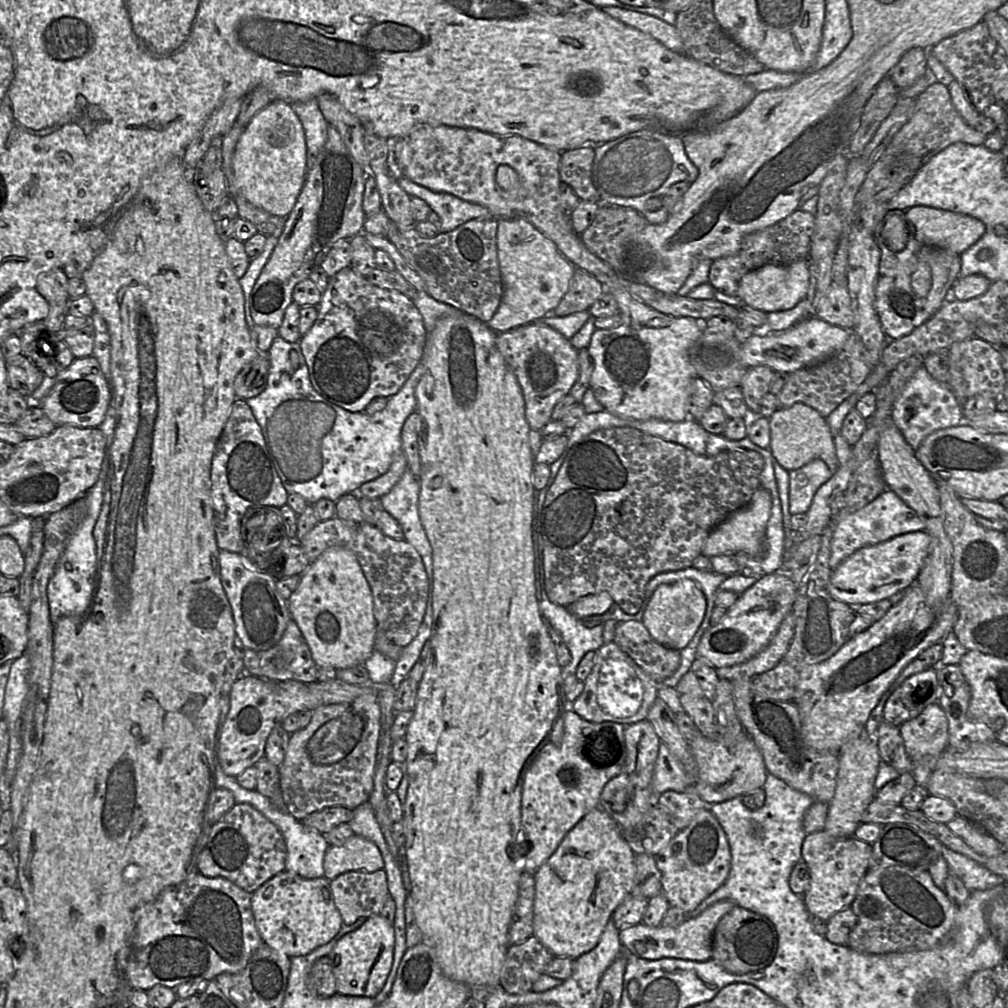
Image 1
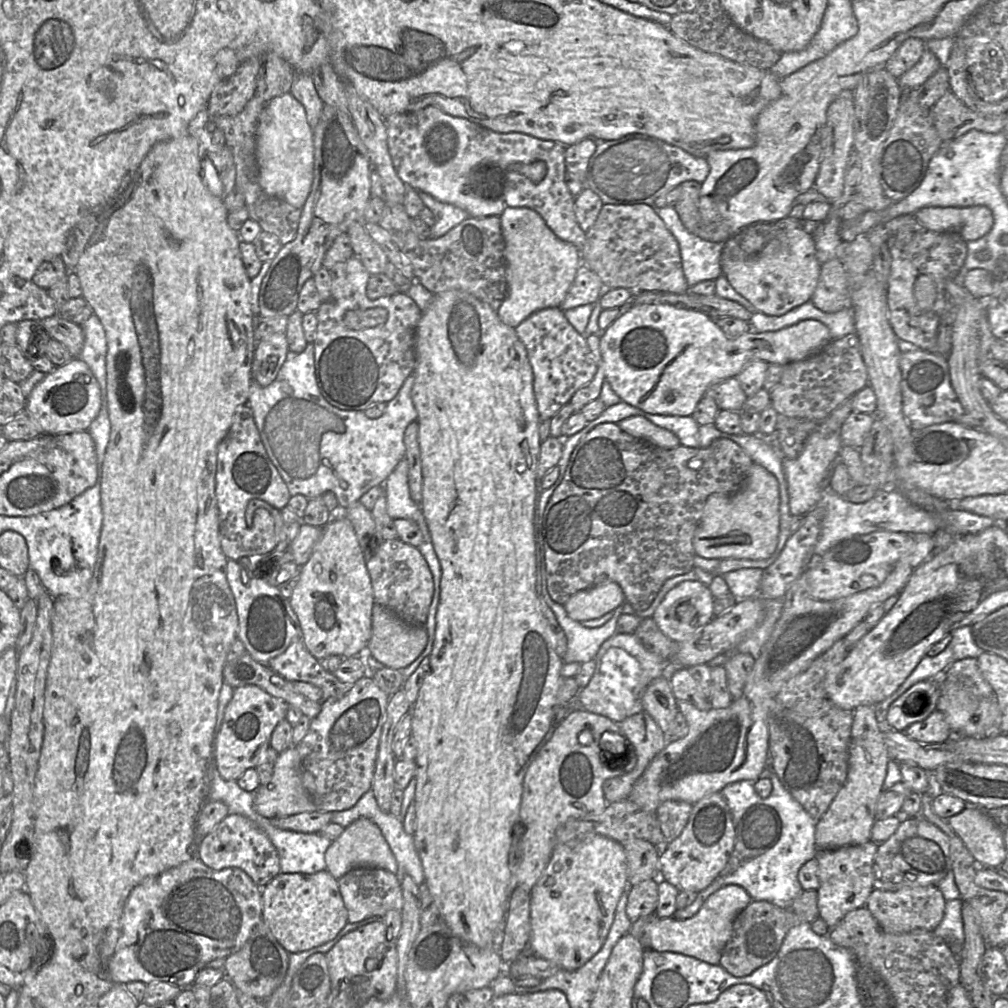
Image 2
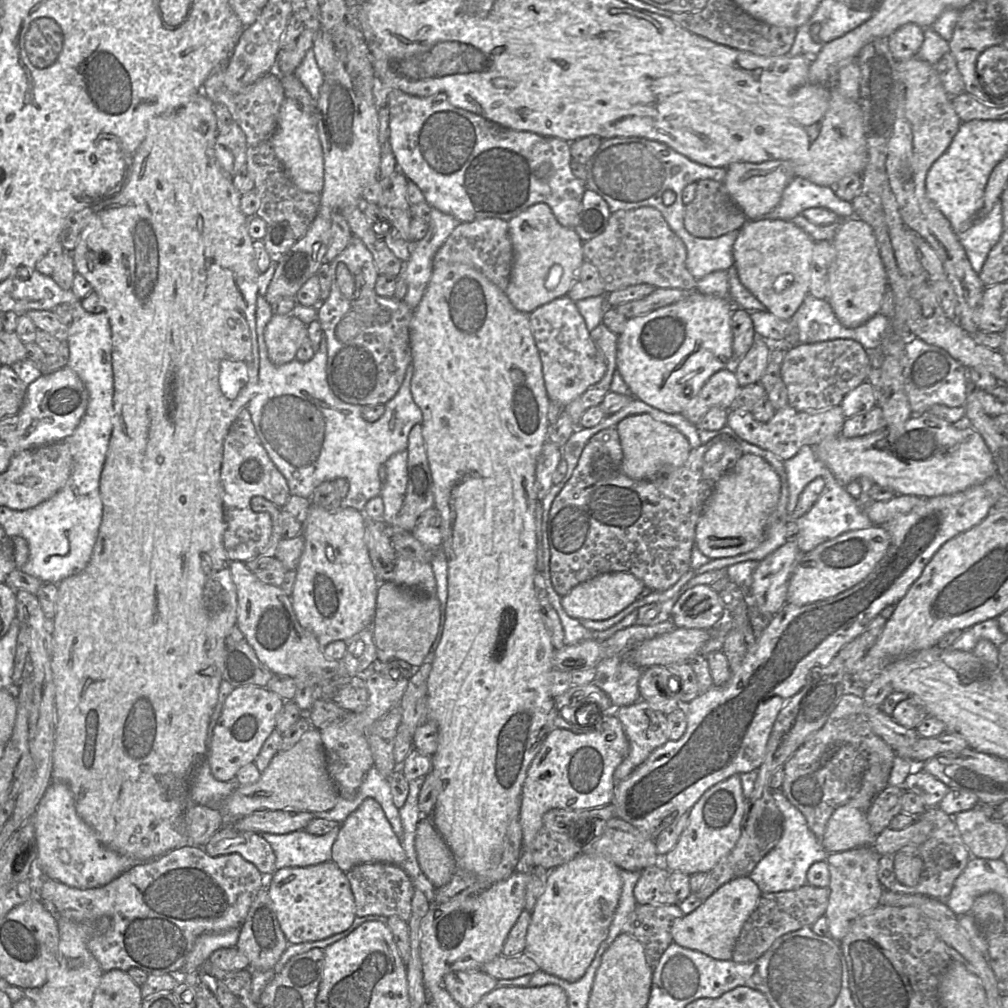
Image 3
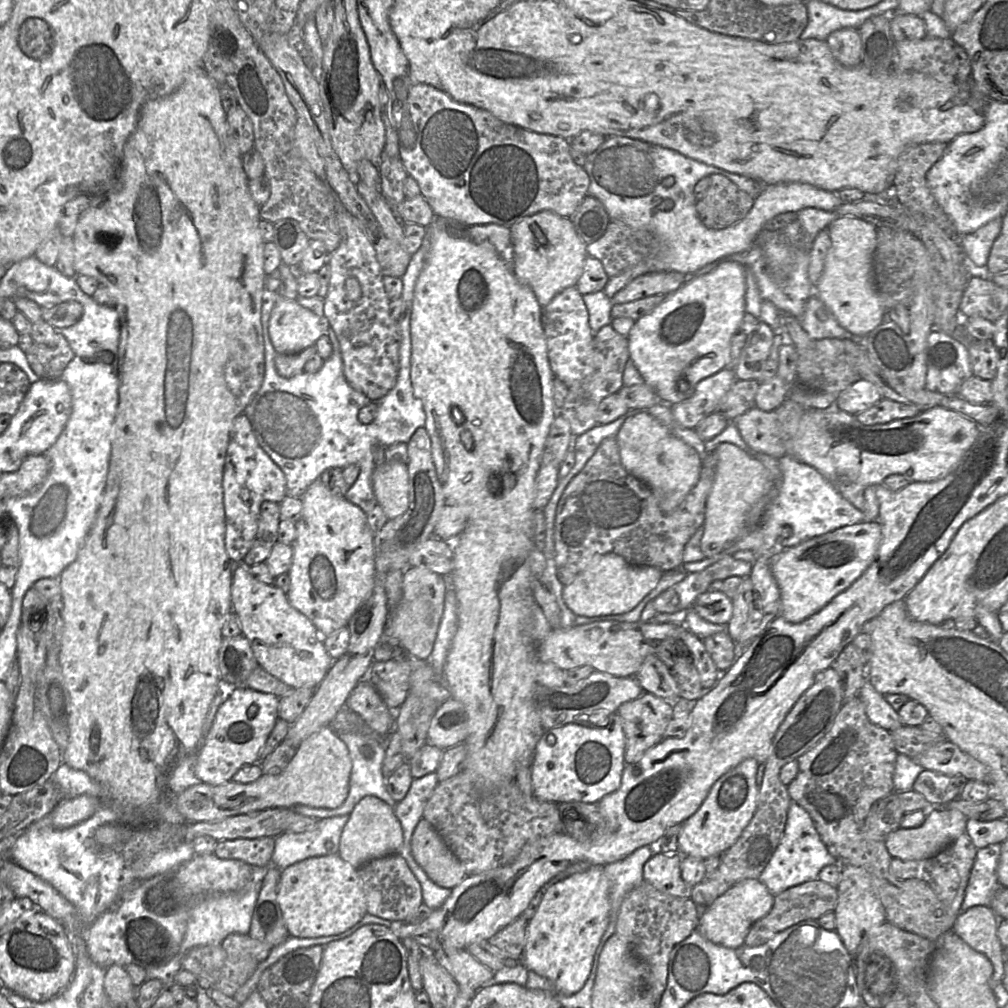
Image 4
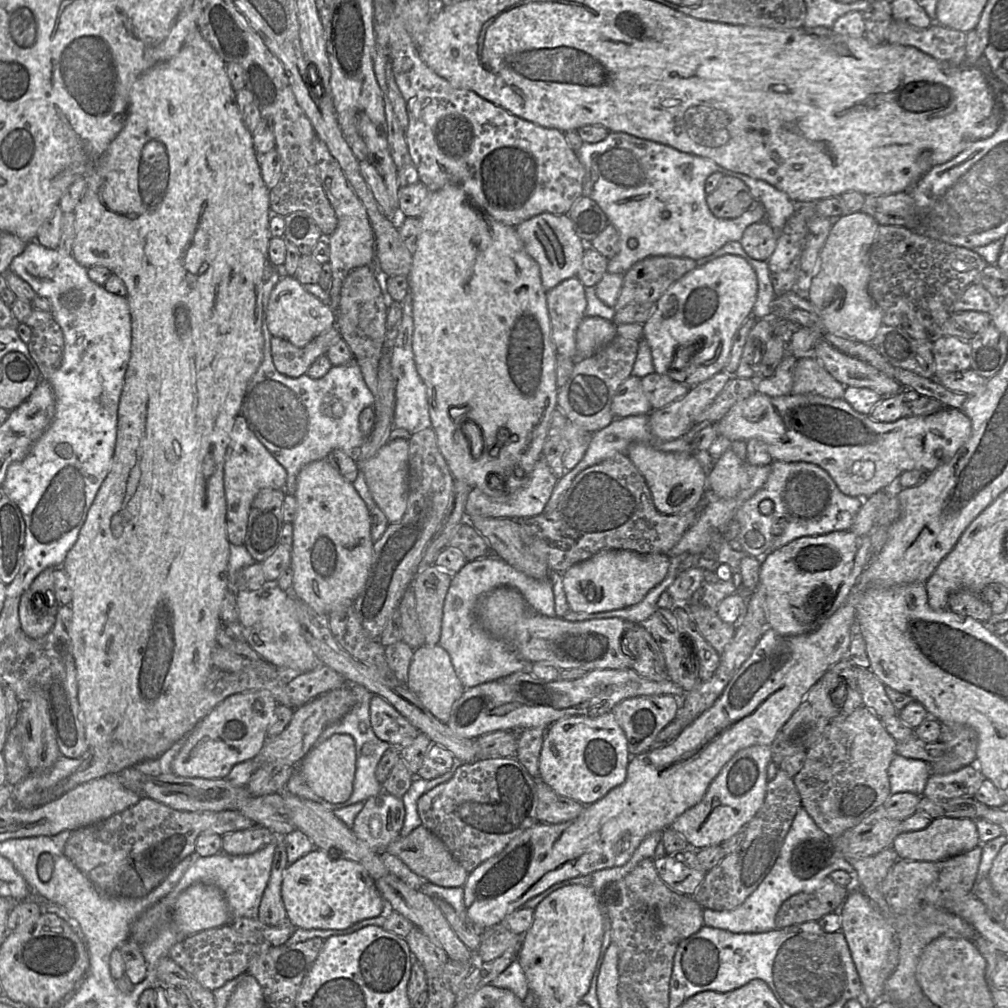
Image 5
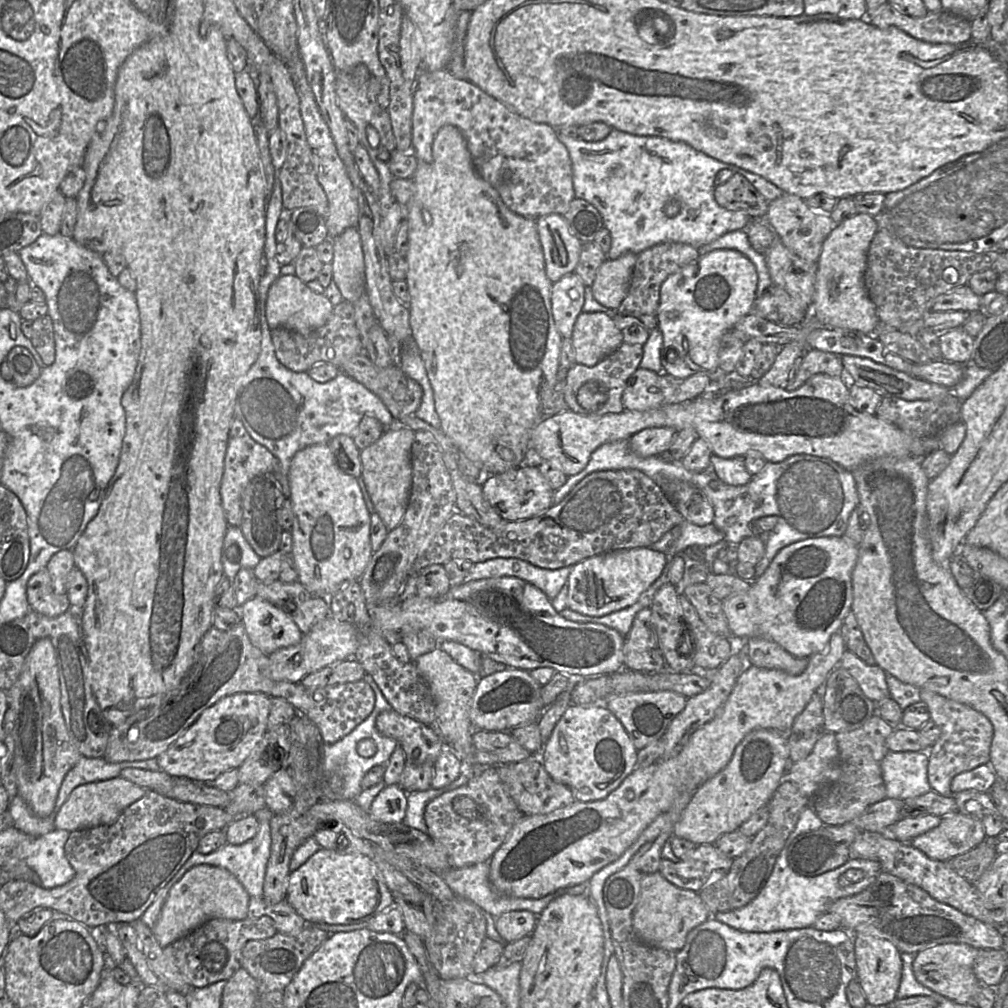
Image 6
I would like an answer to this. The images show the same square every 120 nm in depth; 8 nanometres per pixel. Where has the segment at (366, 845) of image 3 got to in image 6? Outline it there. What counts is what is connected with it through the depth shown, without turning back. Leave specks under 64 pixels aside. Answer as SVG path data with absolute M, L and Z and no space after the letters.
M386 785L368 808L370 816L384 823L402 822L407 809L407 792L399 785Z

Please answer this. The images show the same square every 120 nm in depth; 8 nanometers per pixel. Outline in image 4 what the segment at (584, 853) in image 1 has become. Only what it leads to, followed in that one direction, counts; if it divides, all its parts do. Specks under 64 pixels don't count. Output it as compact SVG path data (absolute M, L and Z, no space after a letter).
M590 865L583 872L574 873L550 886L531 920L527 923L525 945L520 962L528 971L547 978L564 995L577 993L584 986L593 963L593 957L609 923L610 883L603 866Z

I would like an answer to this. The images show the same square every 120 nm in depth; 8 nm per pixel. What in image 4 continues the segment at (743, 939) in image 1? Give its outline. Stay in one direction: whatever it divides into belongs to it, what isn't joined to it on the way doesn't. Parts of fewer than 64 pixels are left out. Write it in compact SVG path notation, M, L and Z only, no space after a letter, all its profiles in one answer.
M819 879L793 886L773 896L771 910L750 927L743 944L756 947L766 943L777 933L805 920L817 920L823 914L833 912L837 902L836 887Z

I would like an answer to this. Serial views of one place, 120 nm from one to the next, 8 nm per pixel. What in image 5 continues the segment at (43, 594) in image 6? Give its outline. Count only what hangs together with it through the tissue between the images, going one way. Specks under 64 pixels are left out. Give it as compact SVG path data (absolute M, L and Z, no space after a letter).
M29 588L22 593L18 610L20 629L30 638L38 639L46 635L55 622L58 604L53 605L51 611L44 607L49 608L44 605L44 600L36 598Z

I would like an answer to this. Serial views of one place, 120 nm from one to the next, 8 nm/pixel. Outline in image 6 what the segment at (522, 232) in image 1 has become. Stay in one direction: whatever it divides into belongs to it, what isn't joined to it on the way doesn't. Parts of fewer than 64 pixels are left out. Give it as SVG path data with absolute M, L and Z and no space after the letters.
M548 214L535 220L544 253L546 275L555 283L575 271L583 243L571 231L563 215Z

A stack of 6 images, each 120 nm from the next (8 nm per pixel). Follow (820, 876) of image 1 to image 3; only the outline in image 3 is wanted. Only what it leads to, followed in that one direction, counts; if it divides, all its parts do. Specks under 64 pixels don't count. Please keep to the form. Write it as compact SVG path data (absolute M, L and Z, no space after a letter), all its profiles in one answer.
M870 846L828 854L826 863L830 873L830 882L828 904L824 916L828 921L828 935L838 943L845 936L854 919L880 905L884 888L877 876L879 858L880 855Z

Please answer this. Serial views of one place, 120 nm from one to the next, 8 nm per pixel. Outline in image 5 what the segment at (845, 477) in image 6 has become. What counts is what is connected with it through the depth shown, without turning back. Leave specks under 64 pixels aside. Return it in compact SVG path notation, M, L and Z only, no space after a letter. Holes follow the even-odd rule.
M649 414L629 416L626 418L616 418L608 426L595 432L592 435L589 446L588 446L583 458L581 459L581 461L575 466L575 468L573 468L569 472L566 472L560 479L558 479L558 482L556 483L556 485L553 489L551 497L545 506L543 513L550 513L556 508L561 497L567 491L567 489L570 487L572 481L575 479L575 477L580 472L582 472L583 470L585 470L588 467L591 467L591 466L596 465L606 459L609 459L616 454L625 454L628 446L633 442L641 442L644 444L648 444L648 445L652 446L653 448L655 448L659 451L663 451L663 452L690 453L697 459L697 461L700 463L700 465L702 466L704 471L707 473L710 471L710 469L713 466L713 460L712 460L711 456L709 455L709 453L707 451L694 450L692 447L692 442L687 441L684 437L680 437L678 439L665 442L665 441L660 440L656 436L654 436L650 430ZM774 460L764 485L736 512L739 533L735 540L747 555L762 558L801 537L848 531L862 501L843 494L827 471L816 464ZM778 519L784 519L786 526L783 533L774 538L772 526Z

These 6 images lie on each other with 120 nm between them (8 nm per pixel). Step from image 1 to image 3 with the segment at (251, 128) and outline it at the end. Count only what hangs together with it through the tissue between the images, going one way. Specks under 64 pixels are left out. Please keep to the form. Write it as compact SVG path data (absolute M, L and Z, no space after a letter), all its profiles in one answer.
M285 97L277 116L277 128L271 144L291 181L302 191L320 193L324 185L324 159L313 115L302 110L294 99Z

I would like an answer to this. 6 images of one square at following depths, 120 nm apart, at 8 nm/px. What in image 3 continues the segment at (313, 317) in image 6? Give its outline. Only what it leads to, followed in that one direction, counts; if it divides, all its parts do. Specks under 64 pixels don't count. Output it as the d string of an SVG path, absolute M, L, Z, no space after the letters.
M273 315L264 339L272 364L281 366L296 359L302 343L308 339L307 325L293 315Z

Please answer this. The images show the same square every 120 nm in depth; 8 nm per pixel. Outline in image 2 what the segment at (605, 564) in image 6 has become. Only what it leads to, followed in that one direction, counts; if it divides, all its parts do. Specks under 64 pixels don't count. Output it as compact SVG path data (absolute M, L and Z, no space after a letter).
M604 582L576 592L563 606L570 618L582 622L599 618L624 603L621 587L615 582Z

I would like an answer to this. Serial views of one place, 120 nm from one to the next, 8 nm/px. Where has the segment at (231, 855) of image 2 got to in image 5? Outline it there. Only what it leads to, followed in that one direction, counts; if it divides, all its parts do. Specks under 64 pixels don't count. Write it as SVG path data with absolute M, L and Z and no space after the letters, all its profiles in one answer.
M263 826L227 833L222 836L221 851L233 856L252 854L276 839L276 835Z

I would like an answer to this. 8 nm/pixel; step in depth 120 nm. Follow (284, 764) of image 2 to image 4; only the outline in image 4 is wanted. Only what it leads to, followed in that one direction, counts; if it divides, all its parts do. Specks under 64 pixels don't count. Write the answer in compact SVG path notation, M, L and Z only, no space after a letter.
M325 726L302 741L296 754L280 774L263 774L256 781L247 784L229 781L222 785L210 785L202 782L176 794L174 804L177 811L190 822L221 820L269 808L292 809L296 805L334 809L339 807L348 795L351 768L352 760L347 745L329 726Z

